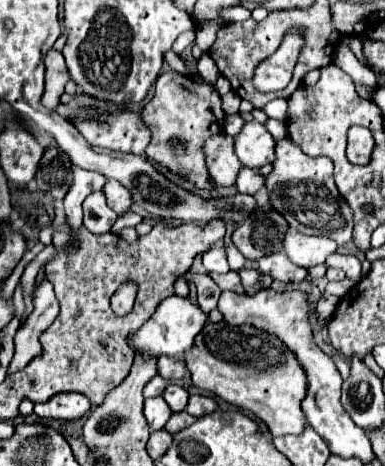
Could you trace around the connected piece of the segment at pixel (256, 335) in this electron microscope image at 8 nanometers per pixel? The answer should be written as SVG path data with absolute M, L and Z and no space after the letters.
M206 323L202 333L198 333L192 349L188 349L184 353L184 363L188 367L188 371L192 373L192 383L198 389L210 391L216 397L224 399L230 405L236 405L244 411L254 413L258 419L262 419L270 433L276 435L300 435L306 427L306 417L300 409L300 401L306 395L306 375L300 367L300 363L296 361L296 357L292 355L292 351L274 335L260 331L252 325L228 325L228 323Z

